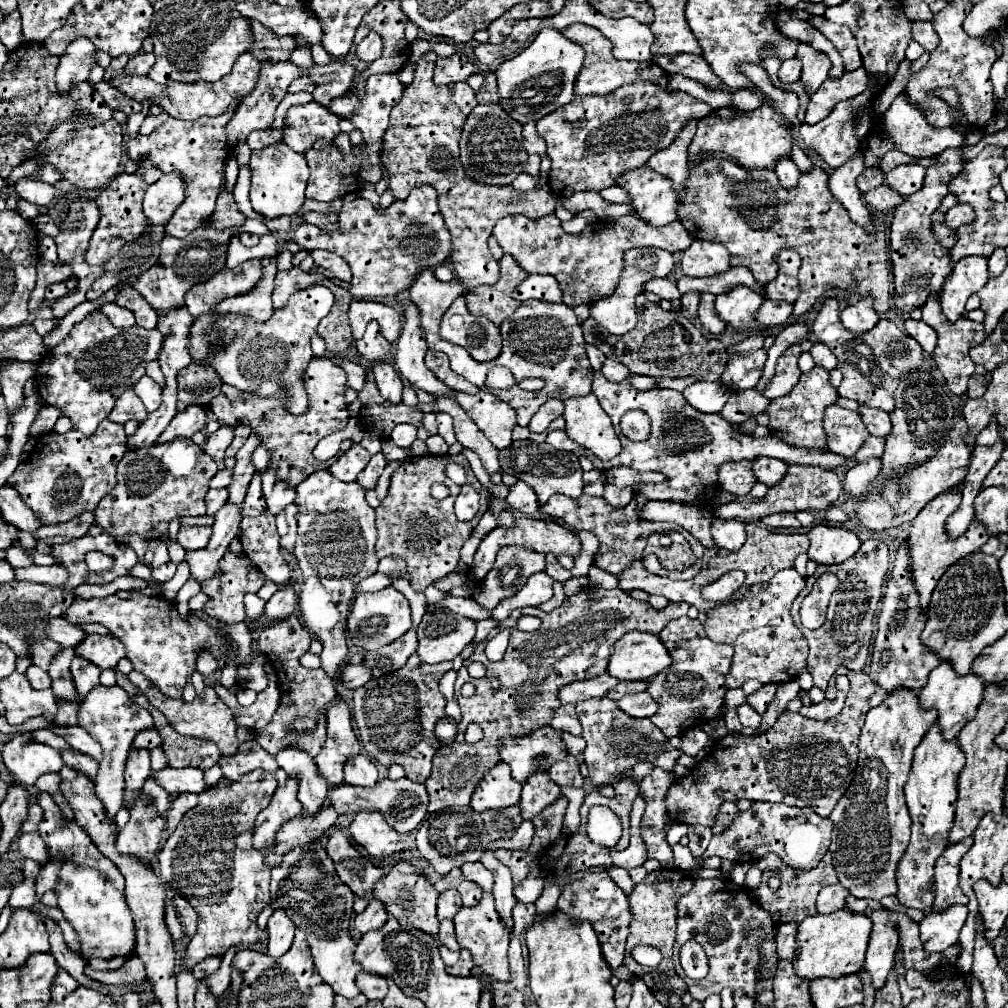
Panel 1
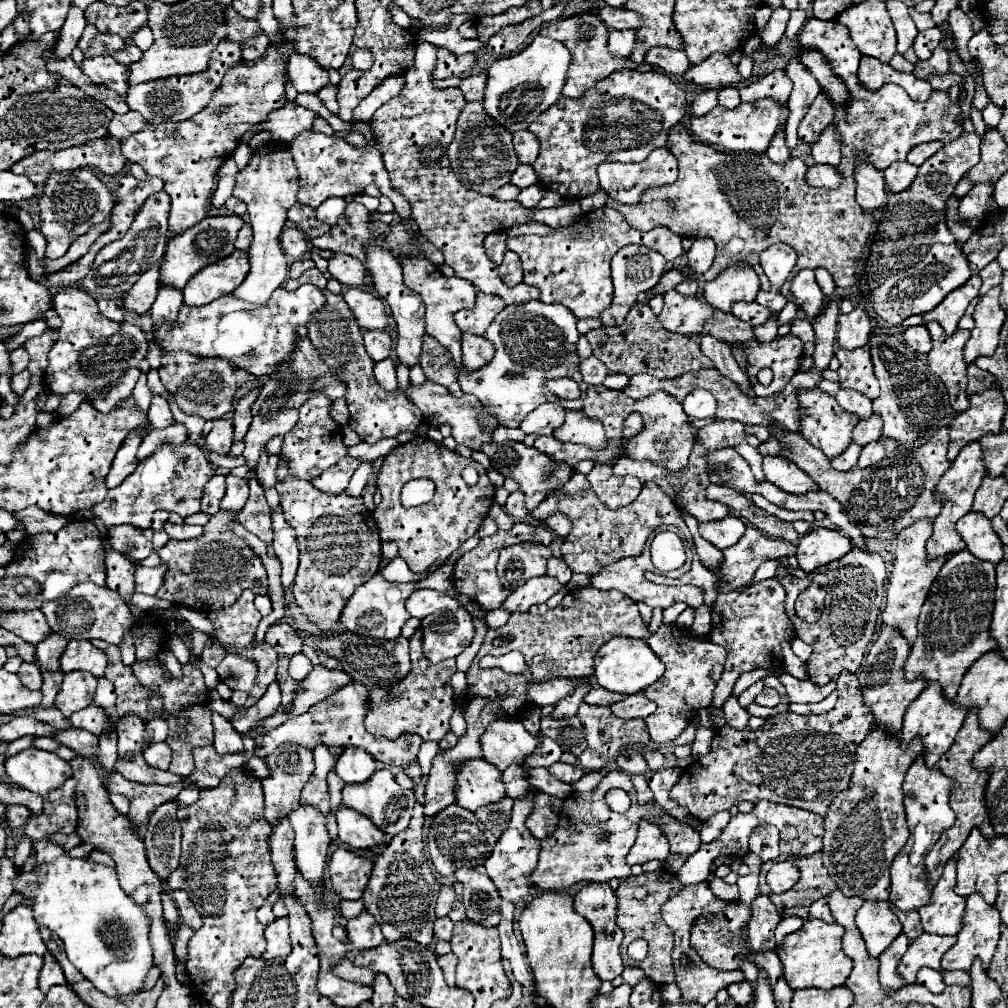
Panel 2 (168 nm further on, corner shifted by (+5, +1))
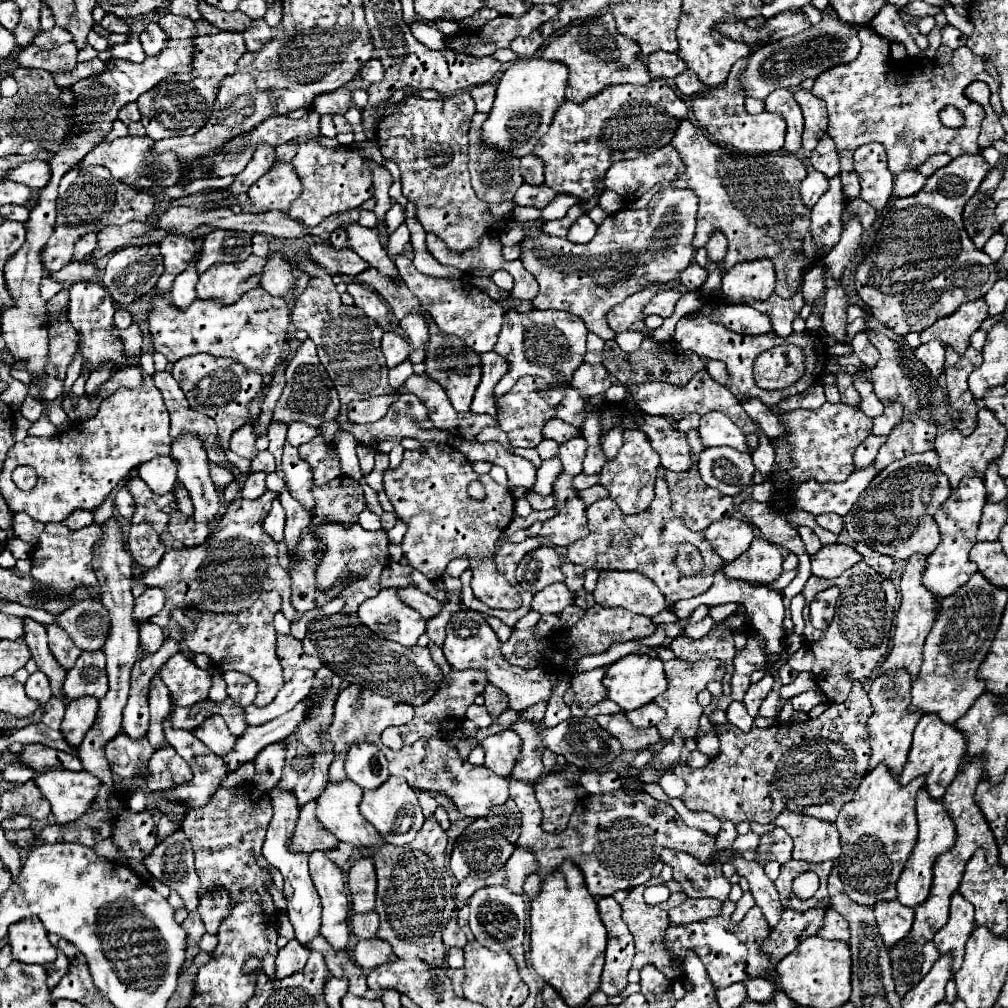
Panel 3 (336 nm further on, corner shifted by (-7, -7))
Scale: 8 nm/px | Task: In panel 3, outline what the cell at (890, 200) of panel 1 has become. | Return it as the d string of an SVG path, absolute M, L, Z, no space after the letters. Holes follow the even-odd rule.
M865 144L855 150L855 172L861 182L861 198L883 210L891 198L893 174L887 168L887 154L881 144Z

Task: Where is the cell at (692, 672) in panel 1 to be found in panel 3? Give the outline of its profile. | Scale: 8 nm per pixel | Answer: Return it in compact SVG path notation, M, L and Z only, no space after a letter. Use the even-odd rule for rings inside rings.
M673 658L665 662L665 674L667 674L667 690L655 700L657 706L667 710L667 716L657 724L657 730L663 740L673 738L675 734L681 734L683 740L695 738L699 718L703 714L703 708L697 702L697 694L705 690L705 686L711 680L723 680L725 676L725 662L723 660L697 660L697 662L687 662L681 658Z

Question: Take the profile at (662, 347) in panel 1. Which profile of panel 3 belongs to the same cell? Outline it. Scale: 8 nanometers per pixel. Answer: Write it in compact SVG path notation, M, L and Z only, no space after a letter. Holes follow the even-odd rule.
M649 334L643 338L643 344L635 352L623 352L615 340L605 342L603 350L603 366L615 376L623 386L633 386L633 384L643 384L643 382L669 382L673 386L685 386L699 370L705 370L705 360L697 356L695 352L687 352L679 348L675 340L667 342L657 342Z

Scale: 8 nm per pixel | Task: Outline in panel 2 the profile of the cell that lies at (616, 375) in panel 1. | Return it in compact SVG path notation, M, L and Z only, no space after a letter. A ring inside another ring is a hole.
M589 356L589 358L581 360L579 372L581 372L581 376L583 376L583 380L587 384L601 384L607 378L607 374L609 374L605 364L601 364L595 356Z

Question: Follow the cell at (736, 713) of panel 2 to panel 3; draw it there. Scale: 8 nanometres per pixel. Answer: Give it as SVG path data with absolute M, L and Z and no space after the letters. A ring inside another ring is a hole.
M731 702L729 708L727 708L727 718L733 726L741 728L743 732L749 732L751 726L753 726L753 718L747 714L743 702Z

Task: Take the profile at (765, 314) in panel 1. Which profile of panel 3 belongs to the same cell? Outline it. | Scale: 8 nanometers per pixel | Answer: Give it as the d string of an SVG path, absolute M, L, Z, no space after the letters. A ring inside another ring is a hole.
M719 304L715 316L719 322L739 334L767 334L773 328L765 314L747 304Z

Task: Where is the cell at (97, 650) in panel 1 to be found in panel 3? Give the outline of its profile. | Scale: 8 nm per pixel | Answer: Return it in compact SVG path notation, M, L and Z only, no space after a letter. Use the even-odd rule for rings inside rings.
M81 652L75 666L67 670L67 678L63 684L63 692L69 700L81 696L103 698L107 692L107 672L105 672L105 654L97 652Z

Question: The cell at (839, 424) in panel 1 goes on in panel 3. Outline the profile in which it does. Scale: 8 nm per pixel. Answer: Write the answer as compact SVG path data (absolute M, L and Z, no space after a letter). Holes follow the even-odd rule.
M825 402L817 410L795 410L783 416L787 420L787 428L791 428L791 452L783 448L783 442L775 442L775 462L785 468L791 476L793 486L797 480L815 478L819 482L843 482L853 472L853 452L855 448L871 434L873 418L865 416L859 408L849 404L831 404Z

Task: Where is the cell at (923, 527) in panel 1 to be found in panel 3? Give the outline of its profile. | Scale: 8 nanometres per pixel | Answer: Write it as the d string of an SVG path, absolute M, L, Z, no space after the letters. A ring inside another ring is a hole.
M913 554L907 560L907 566L901 574L901 608L897 612L897 626L895 626L895 636L893 636L893 648L883 662L881 670L891 670L891 668L905 668L911 676L919 674L919 668L923 664L923 644L927 638L927 632L931 630L931 624L935 622L935 606L937 598L931 594L921 584L921 576L927 566L927 556L925 554Z

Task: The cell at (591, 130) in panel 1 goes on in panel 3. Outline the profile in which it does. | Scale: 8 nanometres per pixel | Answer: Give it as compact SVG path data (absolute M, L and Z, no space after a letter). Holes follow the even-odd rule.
M661 80L645 86L619 84L605 88L597 96L575 104L565 100L555 114L555 124L533 148L545 160L545 184L559 194L575 196L581 202L595 198L599 192L595 182L617 160L633 160L667 146L681 120L689 116L685 100Z

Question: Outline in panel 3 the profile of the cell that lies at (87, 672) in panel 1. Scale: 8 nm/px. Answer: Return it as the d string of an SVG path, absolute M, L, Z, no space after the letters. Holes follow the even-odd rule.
M83 696L67 704L67 714L61 722L61 732L69 744L75 746L81 744L83 736L95 722L97 708L99 708L99 700L95 700L95 696Z

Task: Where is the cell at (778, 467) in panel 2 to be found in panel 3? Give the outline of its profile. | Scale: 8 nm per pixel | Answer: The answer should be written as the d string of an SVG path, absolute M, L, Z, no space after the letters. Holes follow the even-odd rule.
M867 466L863 470L855 470L845 482L839 484L833 482L819 484L817 480L805 480L791 488L789 498L793 506L811 514L835 512L839 516L845 516L875 474L879 474L879 470Z

